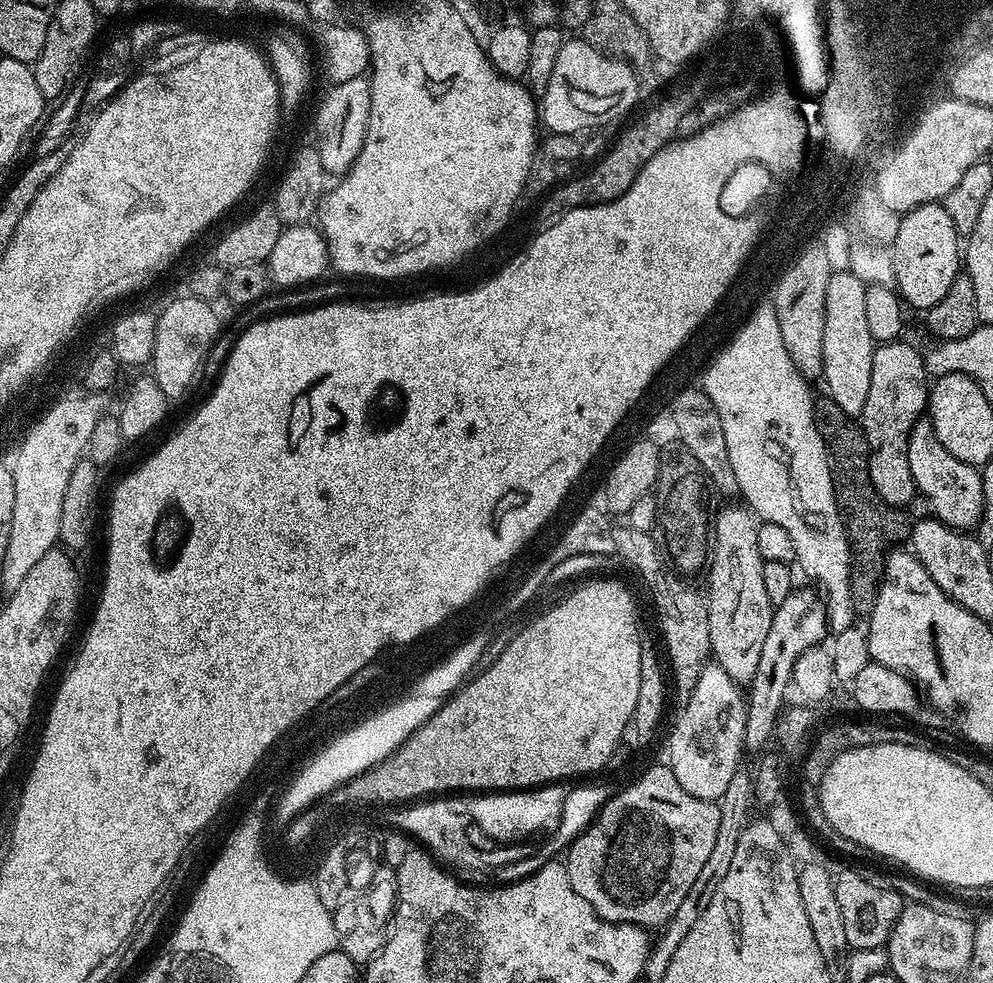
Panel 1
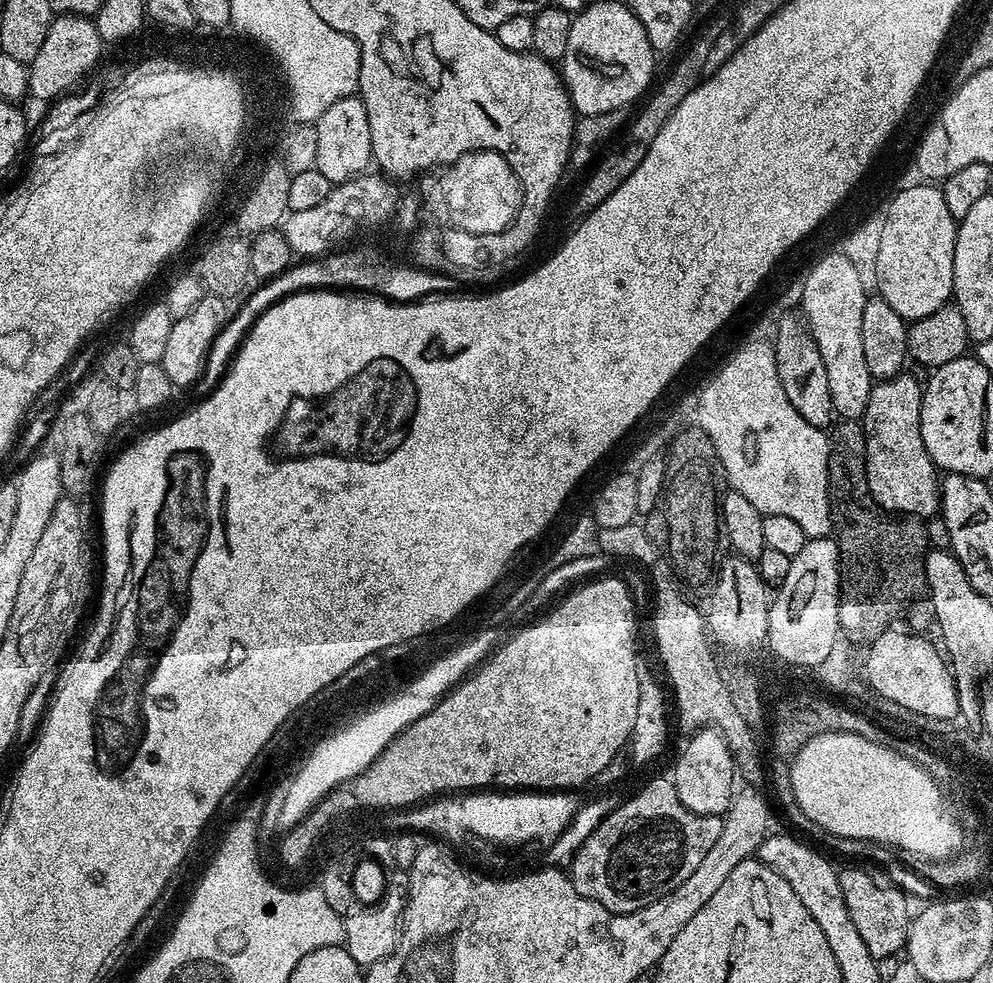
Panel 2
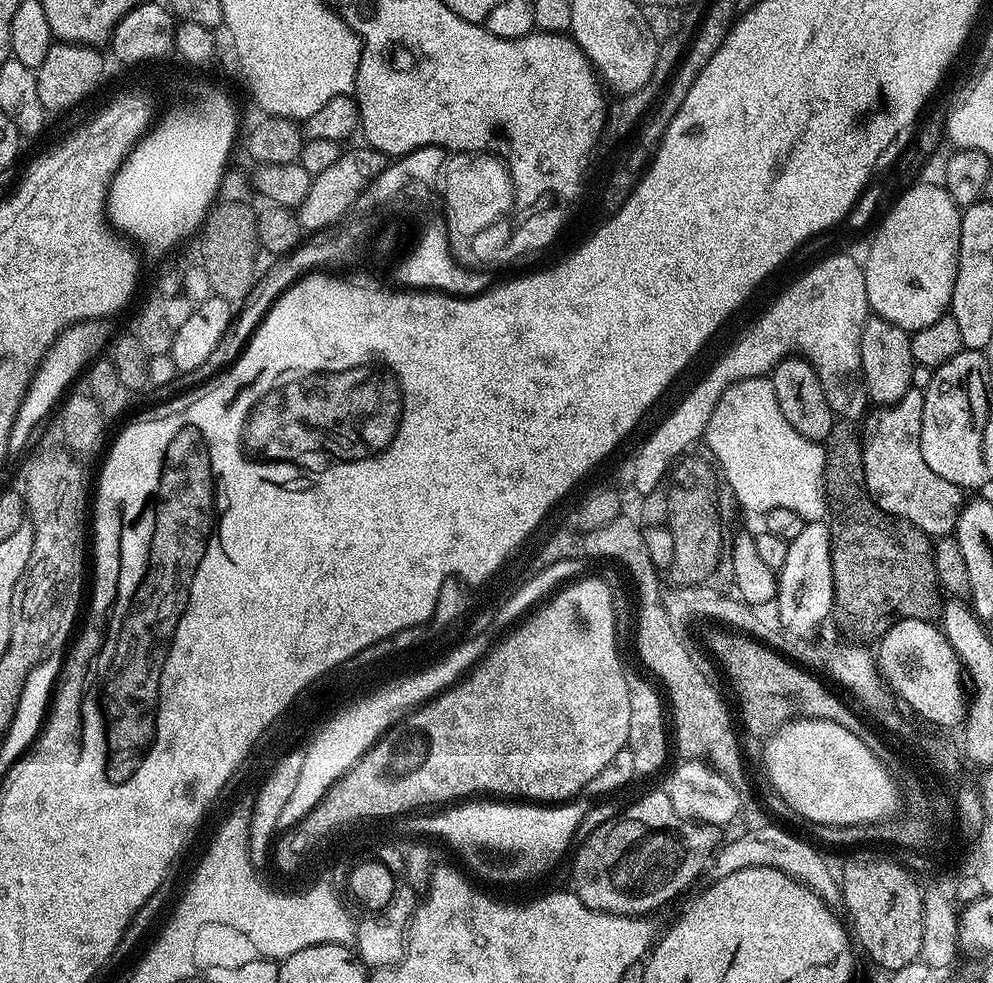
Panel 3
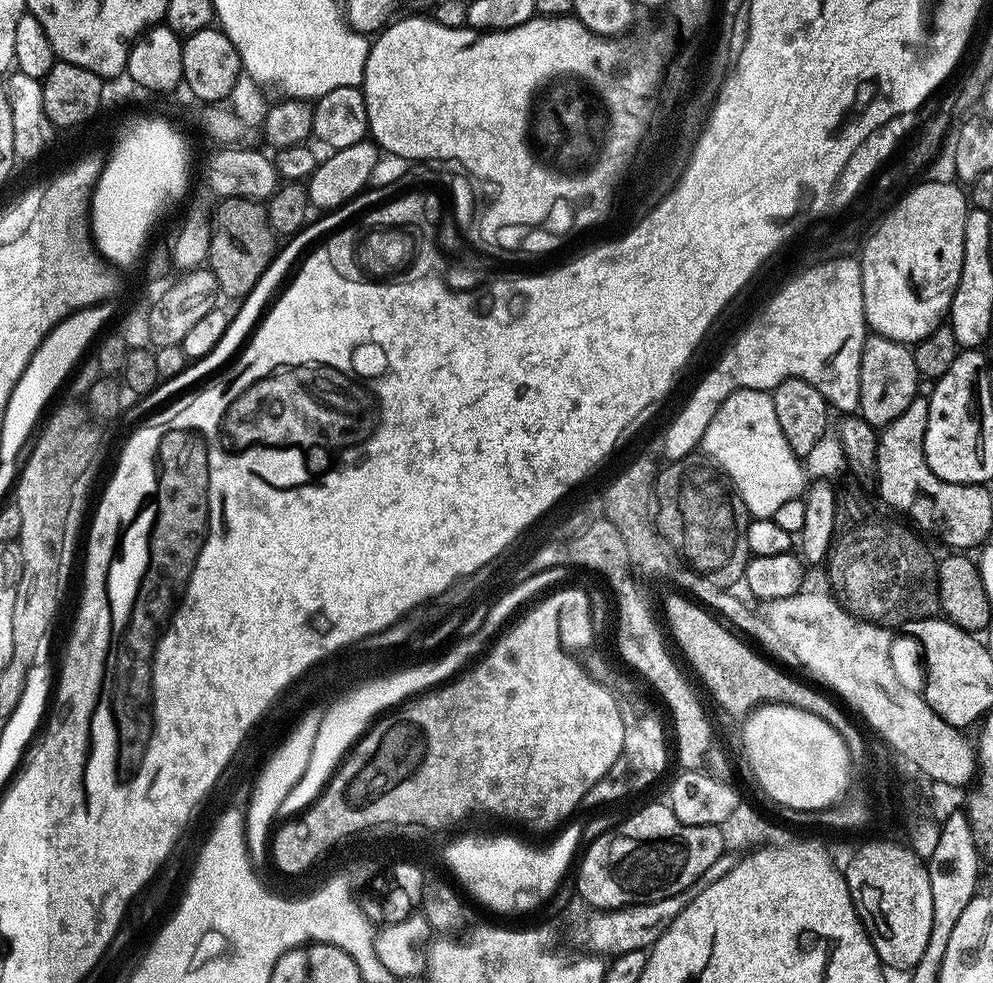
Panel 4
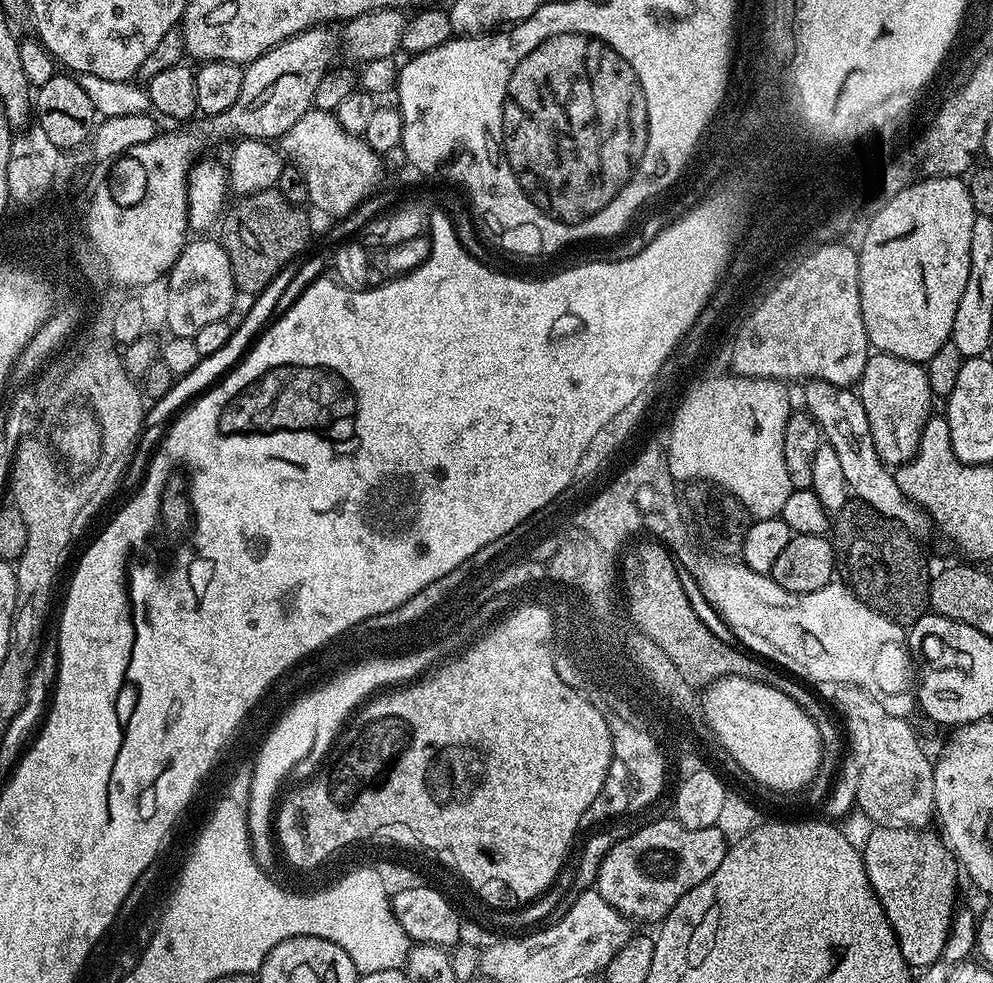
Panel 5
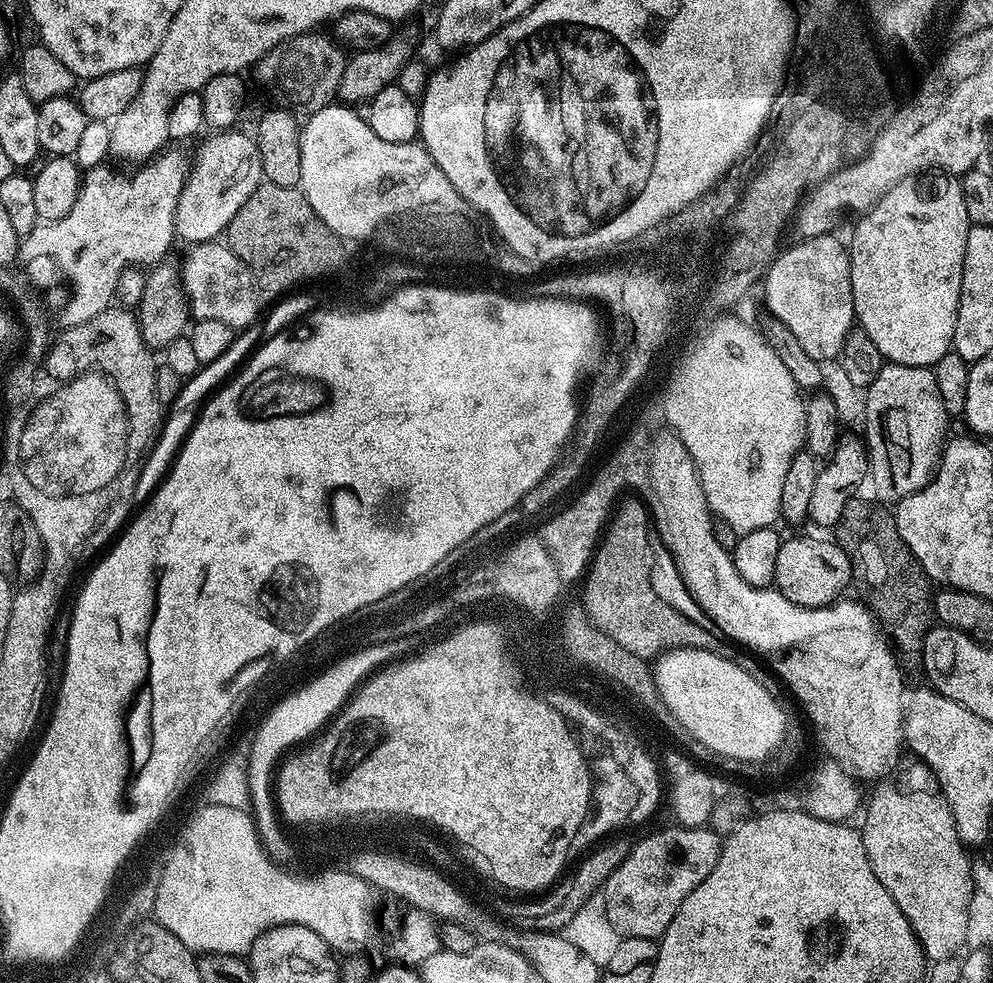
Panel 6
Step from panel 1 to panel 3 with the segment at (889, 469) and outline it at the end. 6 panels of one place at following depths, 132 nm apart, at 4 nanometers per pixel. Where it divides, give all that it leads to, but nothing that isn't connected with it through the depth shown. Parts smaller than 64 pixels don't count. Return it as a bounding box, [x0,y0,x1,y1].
[862,387,966,538]

